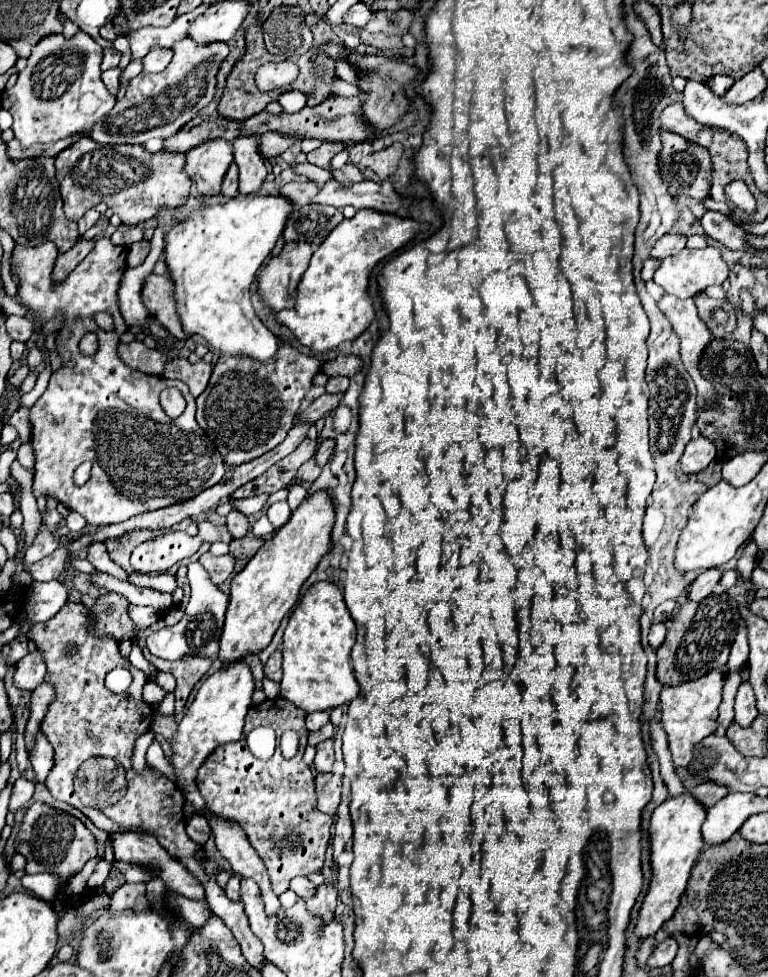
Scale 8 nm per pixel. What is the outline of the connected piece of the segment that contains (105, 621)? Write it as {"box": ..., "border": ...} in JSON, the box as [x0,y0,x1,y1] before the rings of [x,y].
{"box":[95,594,135,640],"border":[[[107,594],[103,598],[97,600],[97,614],[99,614],[99,622],[95,626],[95,634],[99,636],[113,636],[117,640],[125,640],[125,638],[135,638],[135,630],[133,624],[127,616],[127,600],[119,594]]]}

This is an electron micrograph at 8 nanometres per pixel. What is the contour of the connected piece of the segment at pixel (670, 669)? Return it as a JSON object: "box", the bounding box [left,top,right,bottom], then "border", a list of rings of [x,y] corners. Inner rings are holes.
{"box":[657,592,739,686],"border":[[[727,592],[709,594],[701,602],[687,600],[673,616],[669,632],[661,648],[657,648],[657,678],[661,684],[675,686],[685,680],[701,678],[711,670],[721,670],[727,664],[731,644],[739,632],[739,604]]]}

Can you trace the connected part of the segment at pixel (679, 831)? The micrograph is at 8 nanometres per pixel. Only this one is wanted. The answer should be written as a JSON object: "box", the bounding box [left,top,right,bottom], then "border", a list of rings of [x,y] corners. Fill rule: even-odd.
{"box":[635,790,707,938],"border":[[[685,790],[681,796],[667,798],[661,806],[655,808],[649,826],[653,880],[645,896],[645,902],[641,906],[637,928],[635,928],[635,932],[641,938],[655,934],[663,926],[663,922],[667,922],[675,914],[679,900],[691,878],[691,870],[699,862],[699,854],[707,848],[701,836],[701,826],[705,822],[705,816],[707,816],[707,808],[689,790]]]}

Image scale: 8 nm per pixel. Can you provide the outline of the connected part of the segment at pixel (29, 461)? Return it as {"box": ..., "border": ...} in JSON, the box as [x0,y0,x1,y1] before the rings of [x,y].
{"box":[17,442,35,470],"border":[[[25,442],[19,450],[17,450],[17,460],[25,466],[25,468],[29,468],[29,470],[33,470],[33,464],[35,464],[35,456],[33,456],[33,450],[31,450],[31,444],[29,442]]]}

